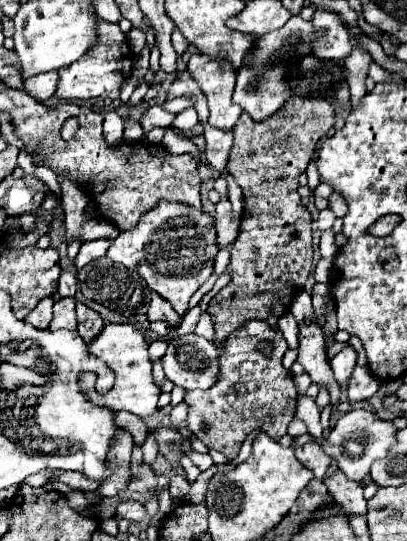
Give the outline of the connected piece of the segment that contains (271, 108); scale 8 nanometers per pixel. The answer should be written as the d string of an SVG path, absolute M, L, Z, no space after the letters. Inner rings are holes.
M292 16L280 30L274 30L272 34L264 34L258 38L252 54L248 54L246 64L240 68L236 88L234 88L234 102L242 106L244 112L250 114L252 120L260 122L262 118L272 116L288 98L290 90L284 84L284 76L290 70L290 62L294 56L306 56L310 54L310 38L314 38L318 32L312 30L314 26L300 16Z

